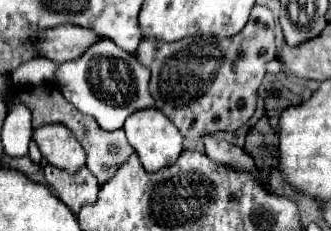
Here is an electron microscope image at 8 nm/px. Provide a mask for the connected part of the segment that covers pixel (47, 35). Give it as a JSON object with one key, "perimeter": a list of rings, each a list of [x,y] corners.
{"perimeter":[[[65,24],[45,30],[39,36],[39,48],[41,48],[41,56],[57,64],[63,64],[81,58],[97,40],[101,40],[101,36],[97,36],[89,28]]]}

